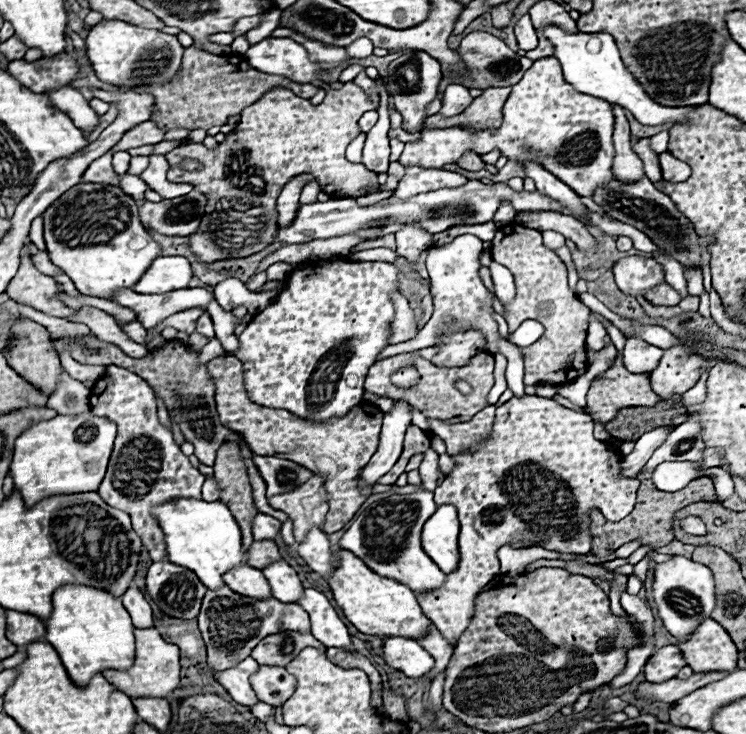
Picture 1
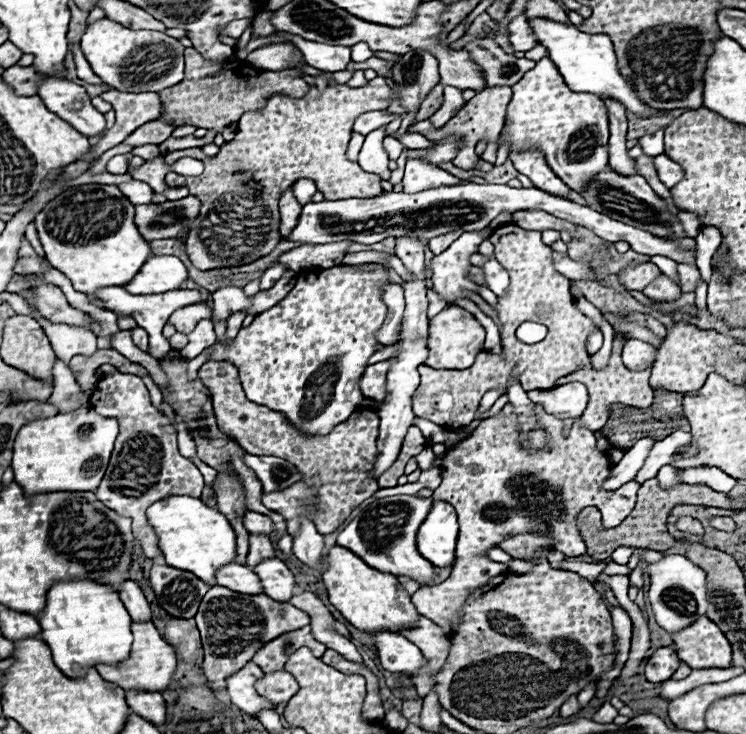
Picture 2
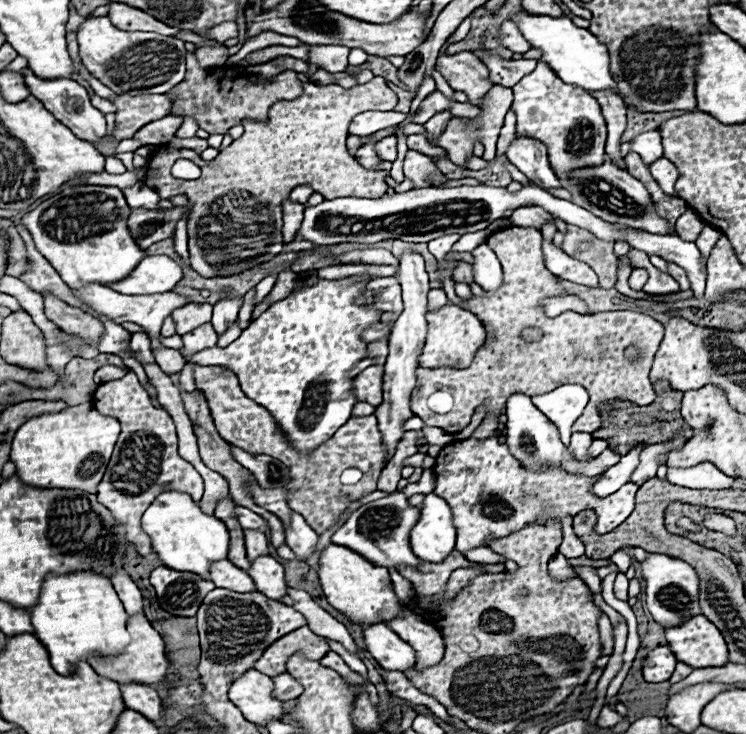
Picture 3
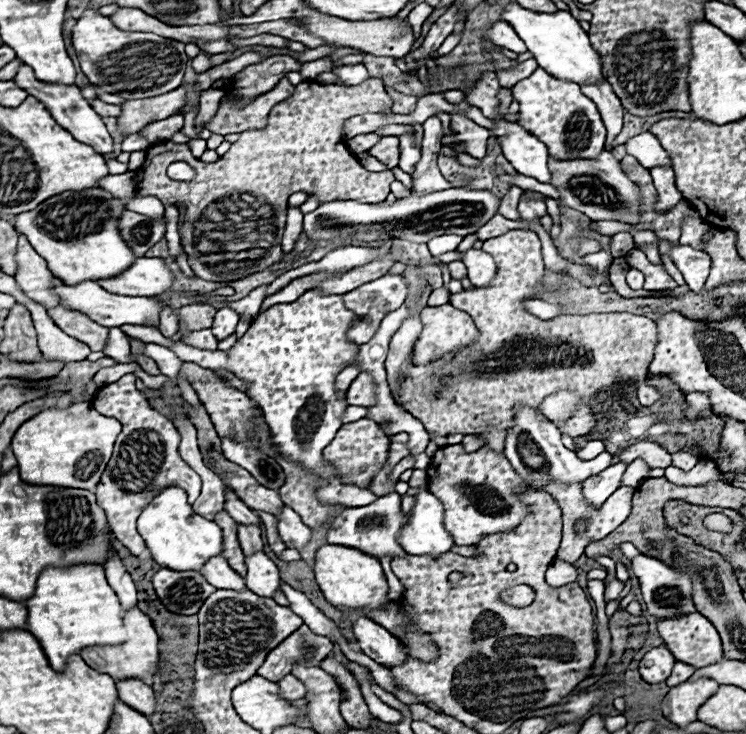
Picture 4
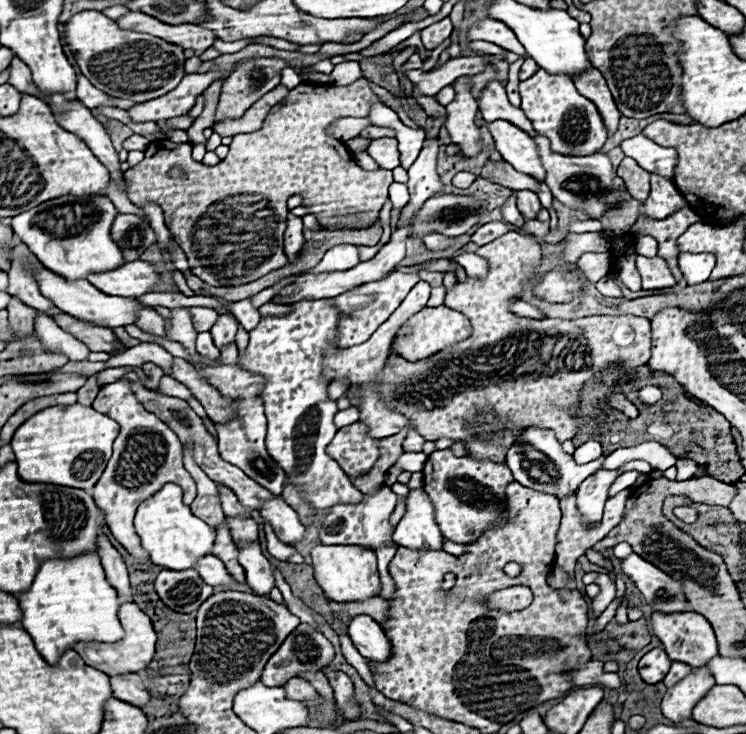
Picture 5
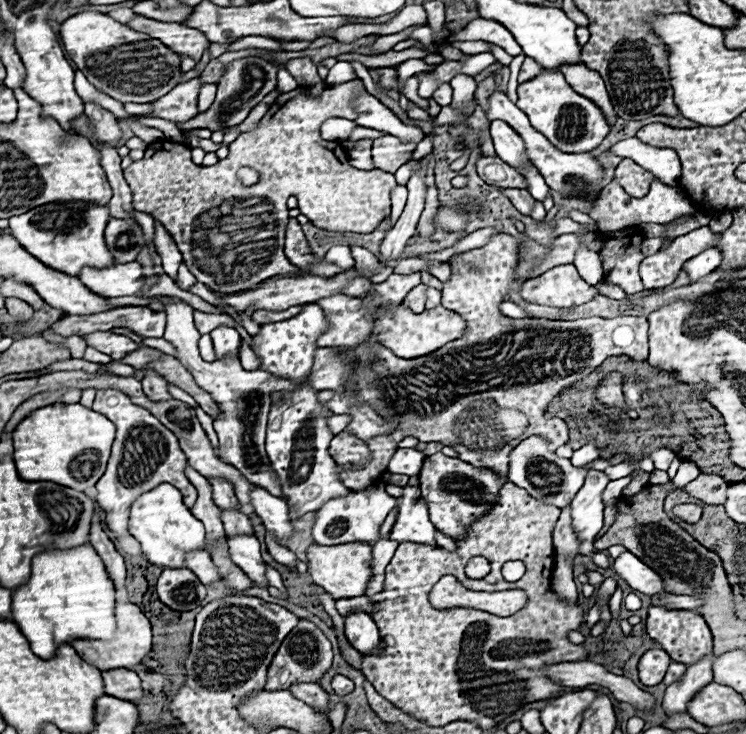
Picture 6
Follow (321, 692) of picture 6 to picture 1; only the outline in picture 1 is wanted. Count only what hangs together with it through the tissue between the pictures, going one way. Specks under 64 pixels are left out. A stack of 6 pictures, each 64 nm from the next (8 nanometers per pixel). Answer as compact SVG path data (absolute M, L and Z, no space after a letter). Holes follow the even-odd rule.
M260 666L258 674L254 674L250 682L256 696L270 706L282 706L282 702L286 702L286 698L296 690L296 678L288 674L286 668L276 666Z

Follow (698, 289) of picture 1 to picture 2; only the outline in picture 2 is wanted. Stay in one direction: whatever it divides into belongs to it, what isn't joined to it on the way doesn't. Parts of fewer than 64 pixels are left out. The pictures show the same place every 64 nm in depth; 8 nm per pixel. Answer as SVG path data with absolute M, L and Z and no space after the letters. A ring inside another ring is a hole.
M678 264L676 270L678 270L682 292L694 292L694 286L698 284L700 272L696 268L692 268L692 266L686 266L686 264Z

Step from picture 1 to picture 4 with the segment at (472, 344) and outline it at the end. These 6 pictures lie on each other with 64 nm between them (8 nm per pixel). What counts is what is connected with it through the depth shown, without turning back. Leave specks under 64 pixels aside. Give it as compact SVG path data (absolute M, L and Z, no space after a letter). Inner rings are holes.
M450 304L444 306L426 306L420 312L422 332L412 348L412 362L426 364L434 358L440 358L446 352L458 350L468 346L476 336L478 330L470 316L452 308Z

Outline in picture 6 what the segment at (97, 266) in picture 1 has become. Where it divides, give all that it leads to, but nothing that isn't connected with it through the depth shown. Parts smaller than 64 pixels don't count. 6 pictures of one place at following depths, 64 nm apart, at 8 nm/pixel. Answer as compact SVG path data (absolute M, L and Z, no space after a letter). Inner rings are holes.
M50 202L38 206L26 214L8 218L10 234L22 244L26 252L38 258L42 264L76 276L82 266L112 266L114 260L104 242L104 228L110 220L108 206L86 206L80 208L78 202Z

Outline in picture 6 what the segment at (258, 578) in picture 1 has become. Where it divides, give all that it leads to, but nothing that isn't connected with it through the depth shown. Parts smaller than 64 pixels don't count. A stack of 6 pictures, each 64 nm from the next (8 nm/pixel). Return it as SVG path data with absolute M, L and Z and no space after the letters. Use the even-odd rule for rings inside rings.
M196 550L196 552L188 552L186 554L186 568L192 570L202 584L210 584L220 580L218 570L210 558L210 554L206 550Z

